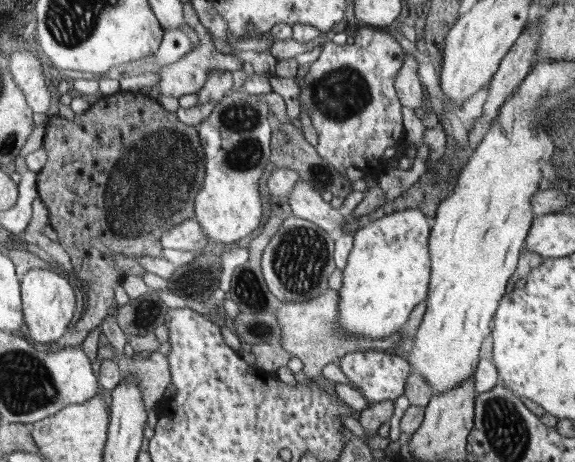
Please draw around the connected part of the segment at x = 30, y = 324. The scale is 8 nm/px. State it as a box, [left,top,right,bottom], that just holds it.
[23,267,76,344]

